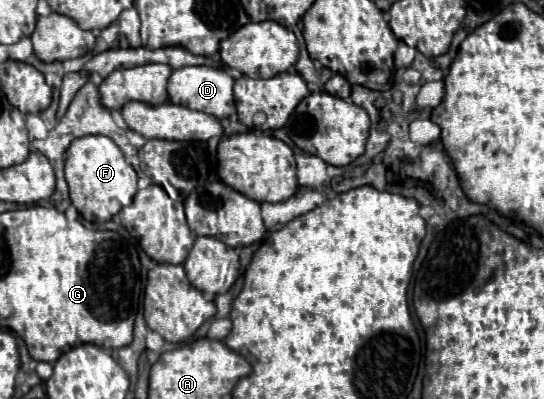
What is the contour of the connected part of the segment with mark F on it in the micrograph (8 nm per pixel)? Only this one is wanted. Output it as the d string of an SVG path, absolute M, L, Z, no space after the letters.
M86 135L72 141L66 153L64 175L70 189L72 205L78 209L84 221L90 223L106 223L110 221L122 207L130 205L136 195L136 171L130 163L126 163L118 145L104 135Z

